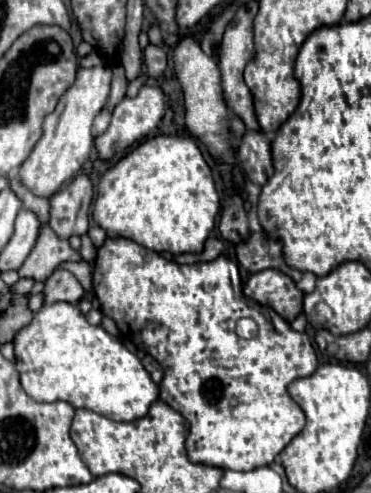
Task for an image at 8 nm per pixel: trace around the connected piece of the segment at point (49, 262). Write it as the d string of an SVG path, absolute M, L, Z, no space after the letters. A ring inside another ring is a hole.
M43 224L31 254L19 268L19 276L45 280L65 260L81 260L81 256L69 246L69 240L59 238L49 224Z

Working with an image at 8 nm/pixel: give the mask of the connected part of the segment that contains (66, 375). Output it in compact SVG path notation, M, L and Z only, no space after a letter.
M69 302L43 304L33 314L31 324L15 334L13 348L15 348L15 368L21 376L21 386L37 402L65 400L73 408L87 408L107 418L129 422L135 418L143 418L151 402L155 402L159 396L159 388L143 368L141 360L133 352L129 352L115 336L105 332L101 326L91 326L81 314L77 304Z

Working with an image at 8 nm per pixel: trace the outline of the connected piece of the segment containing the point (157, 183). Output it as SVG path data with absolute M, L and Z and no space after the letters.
M159 134L145 140L99 180L95 222L111 238L129 238L155 252L201 252L219 212L211 168L191 136Z

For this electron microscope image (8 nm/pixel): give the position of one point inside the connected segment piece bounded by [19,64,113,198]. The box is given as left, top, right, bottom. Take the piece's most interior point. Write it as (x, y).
(65, 144)

